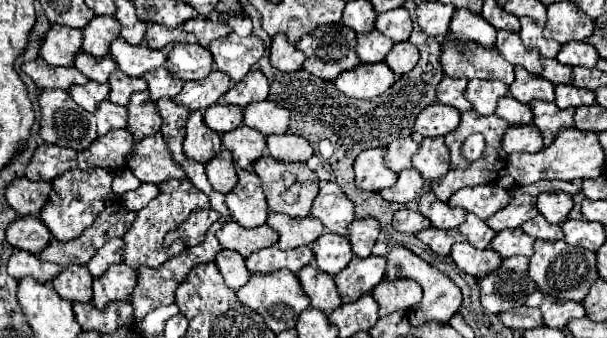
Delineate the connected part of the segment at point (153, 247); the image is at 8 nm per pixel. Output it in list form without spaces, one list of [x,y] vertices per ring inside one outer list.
[[[187,178],[185,180],[167,180],[165,184],[159,184],[159,196],[153,198],[145,208],[137,212],[137,220],[133,222],[133,228],[123,236],[125,248],[123,248],[123,262],[131,268],[141,268],[141,266],[161,266],[161,246],[165,242],[165,236],[169,230],[179,228],[189,212],[197,208],[209,208],[209,198],[197,190]]]

